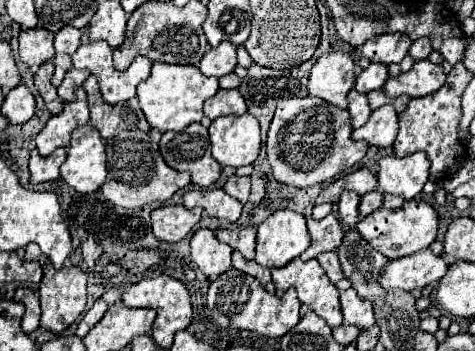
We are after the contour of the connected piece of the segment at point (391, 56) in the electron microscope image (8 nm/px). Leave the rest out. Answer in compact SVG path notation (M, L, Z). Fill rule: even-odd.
M381 34L361 46L361 54L371 62L391 64L401 62L409 52L411 40L405 34Z

